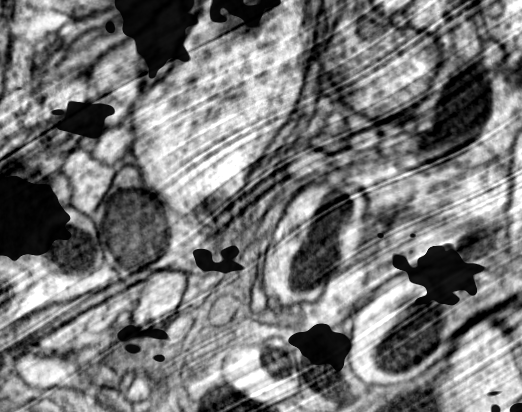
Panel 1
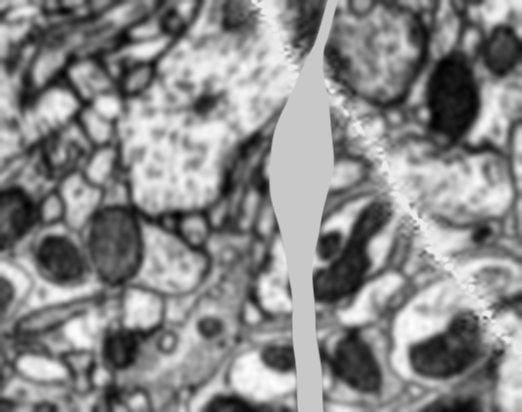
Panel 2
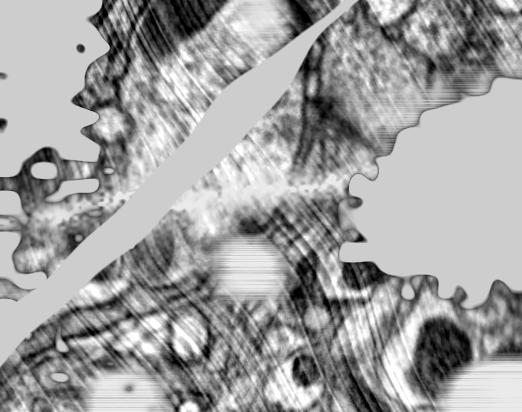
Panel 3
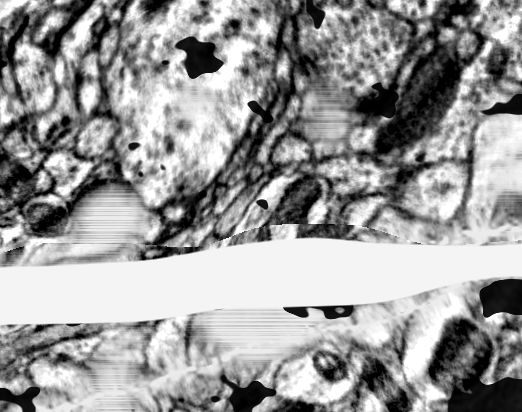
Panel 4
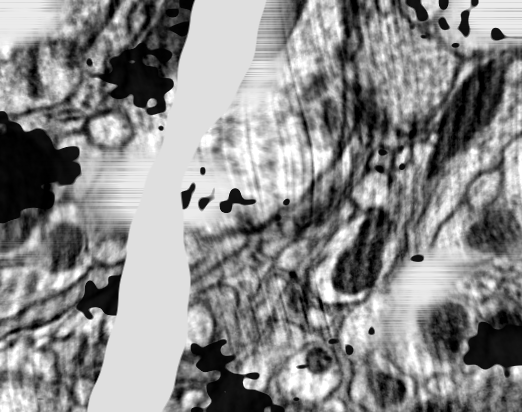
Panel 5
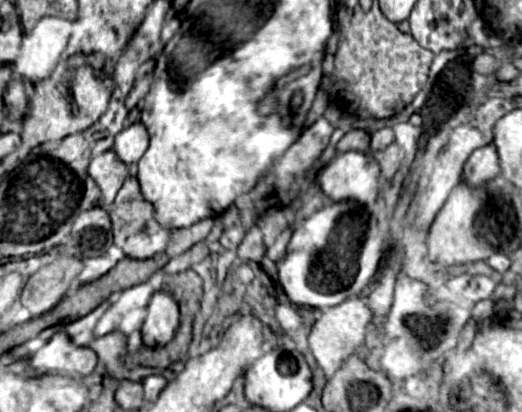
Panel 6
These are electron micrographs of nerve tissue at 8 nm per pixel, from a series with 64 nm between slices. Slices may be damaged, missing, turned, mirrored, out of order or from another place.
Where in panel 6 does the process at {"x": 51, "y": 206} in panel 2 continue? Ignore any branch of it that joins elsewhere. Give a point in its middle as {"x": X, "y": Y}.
{"x": 94, "y": 197}

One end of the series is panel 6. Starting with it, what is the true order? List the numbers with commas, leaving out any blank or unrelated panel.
6, 5, 3, 4, 1, 2

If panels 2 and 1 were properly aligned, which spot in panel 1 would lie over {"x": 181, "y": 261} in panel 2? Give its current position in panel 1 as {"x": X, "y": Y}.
{"x": 211, "y": 239}

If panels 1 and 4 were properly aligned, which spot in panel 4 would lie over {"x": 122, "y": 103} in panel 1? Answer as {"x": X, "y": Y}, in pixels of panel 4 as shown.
{"x": 89, "y": 87}

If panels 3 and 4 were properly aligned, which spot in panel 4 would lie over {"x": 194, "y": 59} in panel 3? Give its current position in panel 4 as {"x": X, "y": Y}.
{"x": 205, "y": 13}

